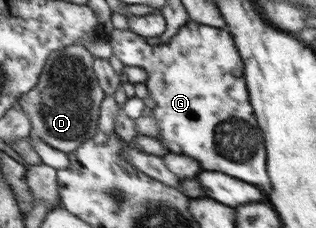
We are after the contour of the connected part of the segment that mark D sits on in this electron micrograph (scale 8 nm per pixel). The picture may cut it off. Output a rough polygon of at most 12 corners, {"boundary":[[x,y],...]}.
{"boundary":[[83,44],[54,52],[20,100],[33,134],[74,152],[107,94]]}

